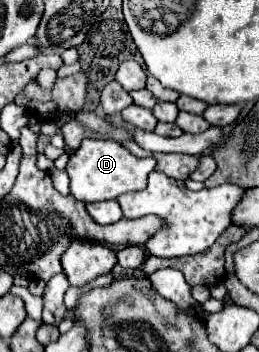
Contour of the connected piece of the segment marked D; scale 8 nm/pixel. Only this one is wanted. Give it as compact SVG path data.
M88 139L88 141L82 141L80 149L70 157L66 165L66 173L70 177L70 193L78 201L88 203L86 209L90 217L98 225L112 225L122 219L122 209L118 201L106 201L106 199L116 199L118 195L130 193L130 191L142 191L146 187L146 177L154 167L156 167L154 157L138 159L116 141Z

